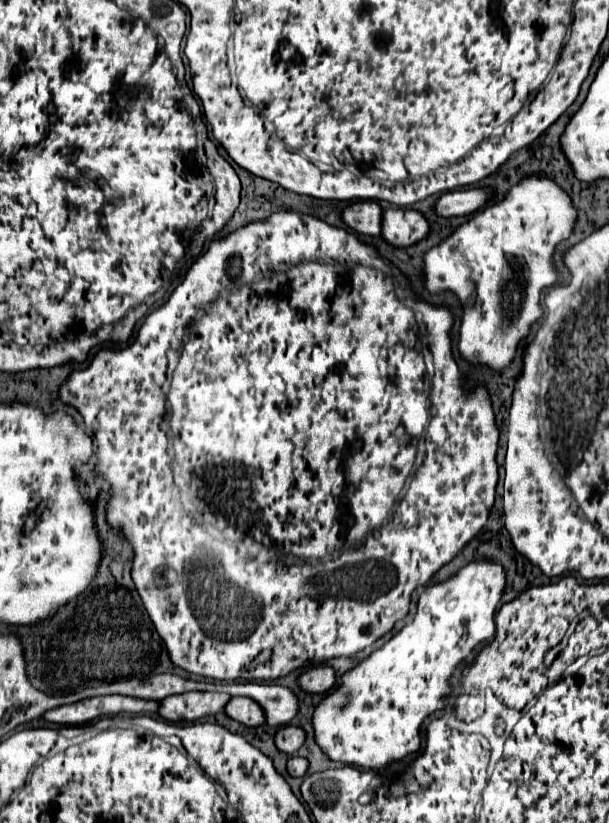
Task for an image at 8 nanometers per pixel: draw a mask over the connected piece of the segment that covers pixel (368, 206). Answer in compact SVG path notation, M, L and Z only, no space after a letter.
M355 202L343 210L343 220L357 234L379 236L381 218L383 218L383 208L377 202Z

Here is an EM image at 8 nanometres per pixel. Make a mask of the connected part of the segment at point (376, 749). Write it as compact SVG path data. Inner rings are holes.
M481 560L471 562L461 568L453 578L443 584L433 584L425 588L417 602L417 614L413 622L403 626L383 648L375 650L367 660L357 664L347 672L335 692L331 692L315 708L313 728L317 744L325 750L331 760L341 760L343 764L353 764L359 768L385 768L393 760L401 760L409 752L417 752L421 746L419 728L425 716L445 708L445 696L449 694L449 676L455 666L463 662L471 650L495 636L495 610L503 596L505 570L497 562ZM429 676L445 676L447 684L435 684Z

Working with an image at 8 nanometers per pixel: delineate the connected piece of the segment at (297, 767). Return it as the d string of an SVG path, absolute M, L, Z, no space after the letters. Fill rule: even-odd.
M293 756L293 758L289 758L289 762L287 762L287 770L289 770L289 774L291 774L291 776L305 776L307 768L309 768L307 758Z

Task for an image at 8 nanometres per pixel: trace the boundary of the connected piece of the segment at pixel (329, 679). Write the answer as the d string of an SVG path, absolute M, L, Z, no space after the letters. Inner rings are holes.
M319 664L319 666L313 666L311 670L307 670L301 678L299 678L299 686L307 692L315 692L315 694L325 694L329 690L333 690L337 684L337 678L335 678L335 670L327 664Z

